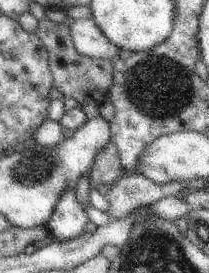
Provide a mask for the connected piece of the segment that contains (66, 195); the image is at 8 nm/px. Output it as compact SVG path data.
M68 187L63 190L54 212L47 222L53 230L55 241L68 240L80 236L89 218L77 197L76 188Z

